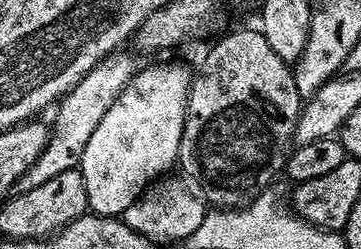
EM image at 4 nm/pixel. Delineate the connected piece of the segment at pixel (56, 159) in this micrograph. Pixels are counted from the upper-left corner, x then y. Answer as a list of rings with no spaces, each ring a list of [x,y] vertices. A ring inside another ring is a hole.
[[[112,53],[90,68],[82,77],[82,81],[78,81],[78,85],[74,85],[74,89],[70,89],[68,94],[59,100],[55,108],[56,120],[51,120],[50,123],[48,143],[42,149],[35,165],[26,169],[24,176],[16,182],[17,192],[29,191],[50,181],[50,177],[58,177],[58,173],[79,168],[80,158],[86,149],[86,141],[90,141],[94,129],[98,129],[98,121],[106,117],[106,109],[114,105],[118,93],[122,93],[122,89],[138,70],[138,63],[135,63],[130,56],[120,54]]]

